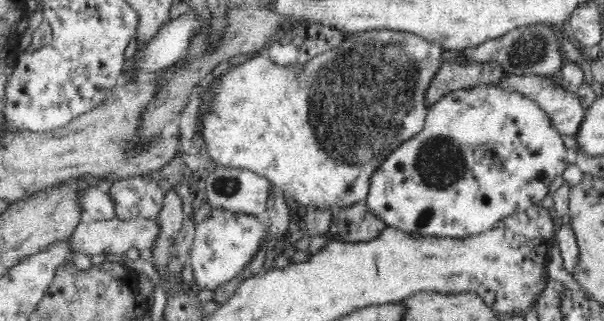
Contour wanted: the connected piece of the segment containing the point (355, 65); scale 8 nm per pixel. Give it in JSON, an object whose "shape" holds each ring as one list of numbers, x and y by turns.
{"shape":[[377,29,363,32,349,32,339,45,313,57,312,63,300,66,284,66,277,64,268,57,254,55,238,66,226,69,222,76,210,83,208,90,201,96,202,104,199,106,197,129,204,138,204,151,214,162,227,167,244,167,253,173,262,175,270,181,275,190,280,190,283,196,292,200,295,205,303,209,317,209,317,211,332,211,348,209,356,204,365,202,371,193,371,178,377,173,380,165,387,161,405,141,418,135,424,127,425,117,429,108,426,104,426,91,432,83,438,69,444,61,444,51,448,49,430,41,420,34,410,33,406,30]]}

